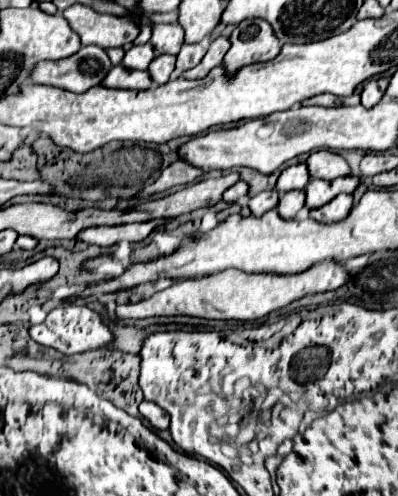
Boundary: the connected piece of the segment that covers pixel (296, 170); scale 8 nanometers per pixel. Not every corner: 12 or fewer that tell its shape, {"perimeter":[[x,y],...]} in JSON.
{"perimeter":[[304,163],[284,169],[276,189],[280,193],[304,189],[308,169]]}

